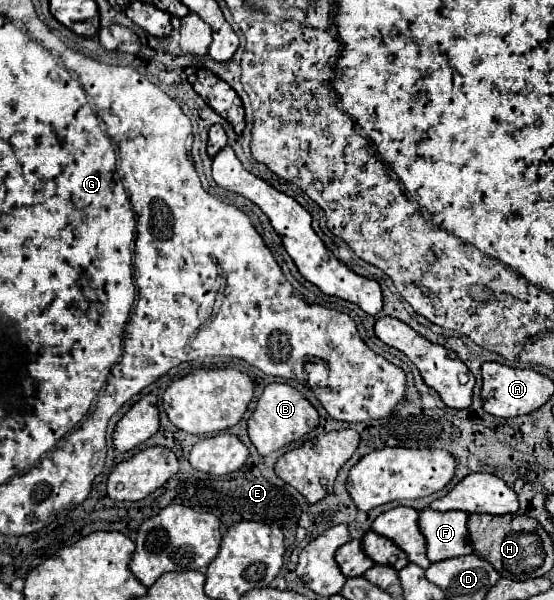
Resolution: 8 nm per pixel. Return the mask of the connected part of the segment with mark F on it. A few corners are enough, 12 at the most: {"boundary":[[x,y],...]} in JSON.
{"boundary":[[419,511],[431,563],[473,553],[463,511]]}

